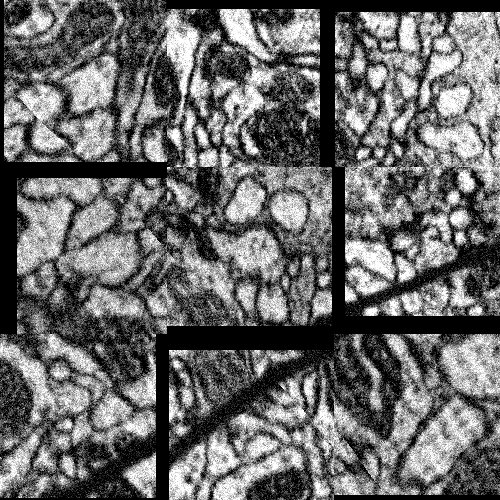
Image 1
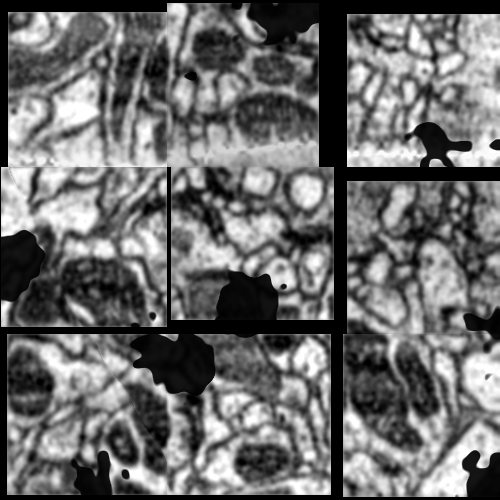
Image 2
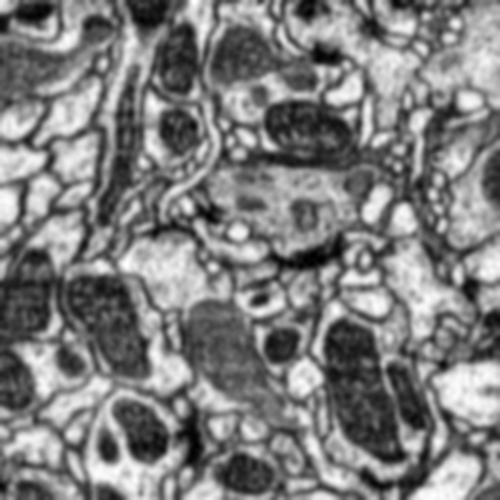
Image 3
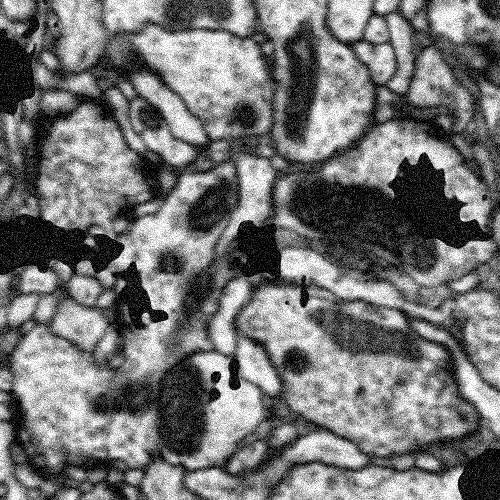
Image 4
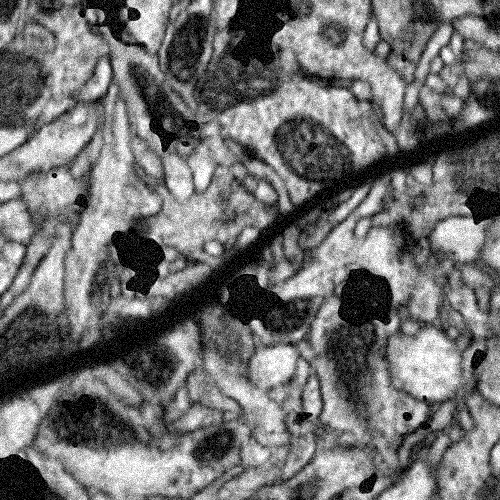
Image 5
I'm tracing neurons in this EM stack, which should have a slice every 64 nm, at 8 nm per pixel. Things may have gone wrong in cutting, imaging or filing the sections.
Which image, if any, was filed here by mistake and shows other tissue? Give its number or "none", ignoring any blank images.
4

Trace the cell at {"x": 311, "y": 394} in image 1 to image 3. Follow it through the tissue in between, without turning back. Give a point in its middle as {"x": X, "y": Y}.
{"x": 323, "y": 415}

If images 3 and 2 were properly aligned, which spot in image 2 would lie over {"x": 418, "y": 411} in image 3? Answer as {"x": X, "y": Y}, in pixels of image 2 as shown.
{"x": 430, "y": 395}

